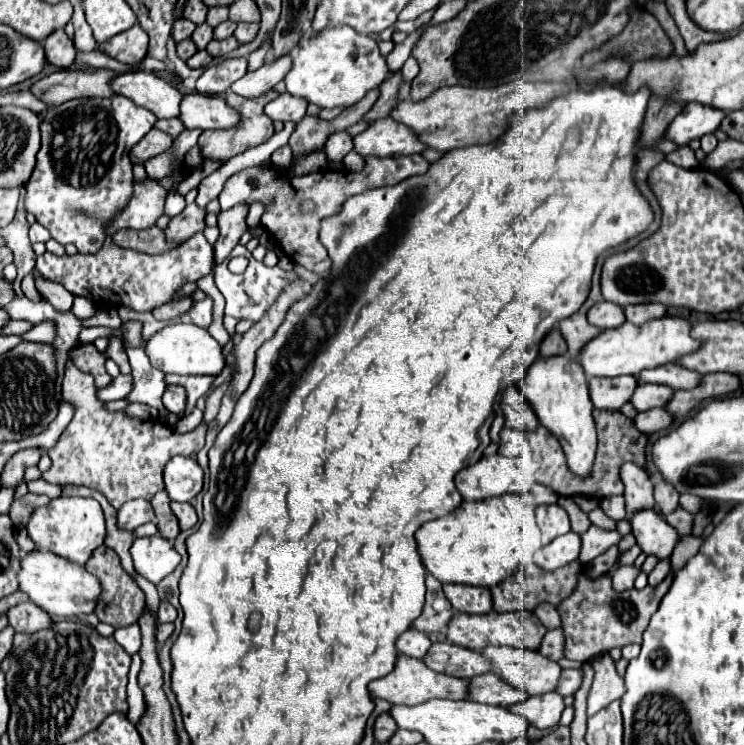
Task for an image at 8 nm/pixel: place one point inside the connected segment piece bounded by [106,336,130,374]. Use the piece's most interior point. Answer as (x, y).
(115, 351)

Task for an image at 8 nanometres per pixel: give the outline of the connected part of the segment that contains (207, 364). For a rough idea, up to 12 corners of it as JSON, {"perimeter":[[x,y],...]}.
{"perimeter":[[168,324],[144,344],[166,374],[220,374],[222,346],[194,324]]}

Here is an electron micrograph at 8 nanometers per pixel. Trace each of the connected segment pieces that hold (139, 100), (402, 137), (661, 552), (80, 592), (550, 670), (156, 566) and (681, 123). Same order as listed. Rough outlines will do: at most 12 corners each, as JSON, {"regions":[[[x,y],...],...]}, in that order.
{"regions":[[[152,72],[110,88],[158,118],[176,118],[182,92]],[[382,118],[354,136],[360,156],[422,152],[414,132]],[[656,510],[628,520],[646,554],[668,558],[678,532]],[[54,552],[22,554],[20,590],[52,618],[90,614],[98,578]],[[488,646],[494,674],[530,696],[562,672],[536,650]],[[160,534],[136,538],[134,568],[158,584],[180,564],[174,544]],[[690,102],[670,124],[666,138],[686,146],[712,134],[724,110]]]}

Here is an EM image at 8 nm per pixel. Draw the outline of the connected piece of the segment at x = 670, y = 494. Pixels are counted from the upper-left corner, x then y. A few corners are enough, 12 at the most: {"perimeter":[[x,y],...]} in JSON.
{"perimeter":[[668,484],[654,486],[656,508],[668,516],[678,508],[680,494]]}

